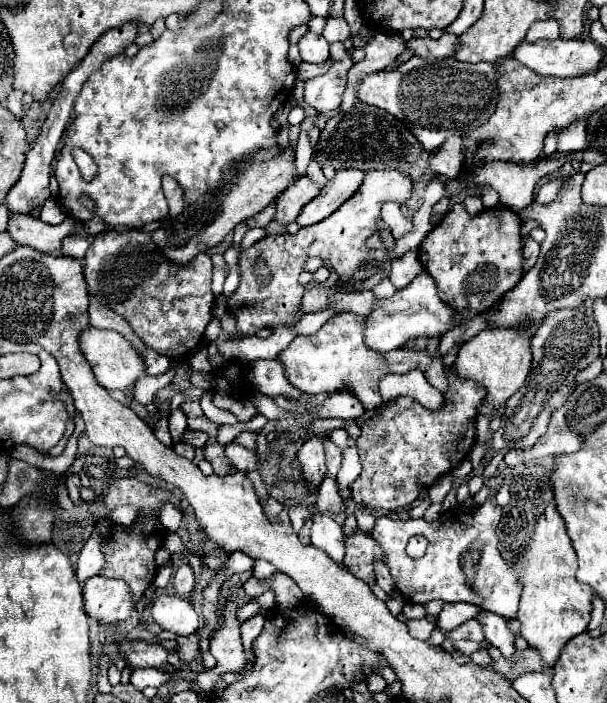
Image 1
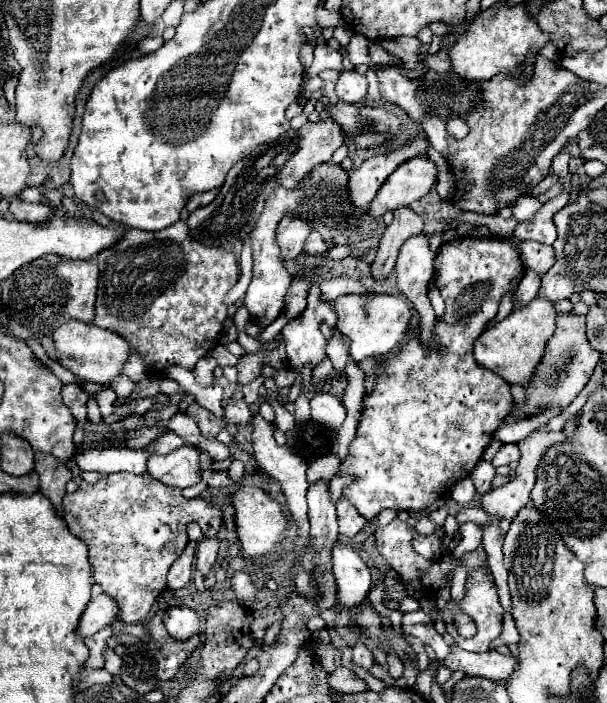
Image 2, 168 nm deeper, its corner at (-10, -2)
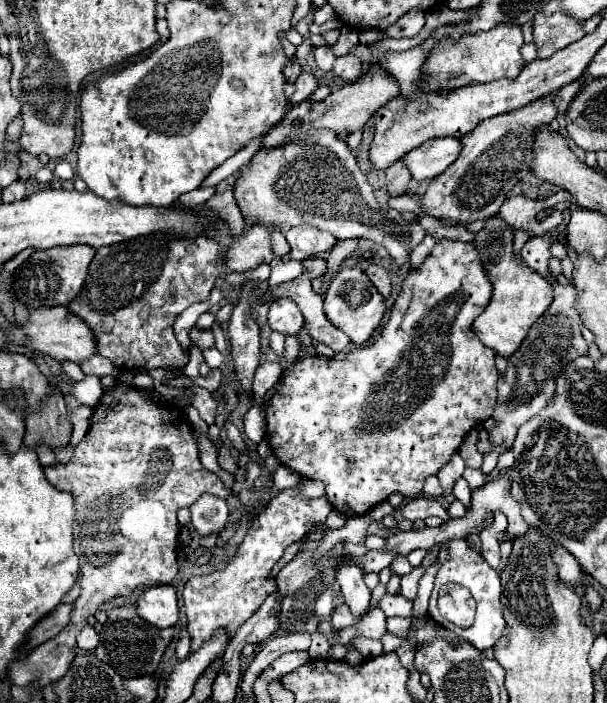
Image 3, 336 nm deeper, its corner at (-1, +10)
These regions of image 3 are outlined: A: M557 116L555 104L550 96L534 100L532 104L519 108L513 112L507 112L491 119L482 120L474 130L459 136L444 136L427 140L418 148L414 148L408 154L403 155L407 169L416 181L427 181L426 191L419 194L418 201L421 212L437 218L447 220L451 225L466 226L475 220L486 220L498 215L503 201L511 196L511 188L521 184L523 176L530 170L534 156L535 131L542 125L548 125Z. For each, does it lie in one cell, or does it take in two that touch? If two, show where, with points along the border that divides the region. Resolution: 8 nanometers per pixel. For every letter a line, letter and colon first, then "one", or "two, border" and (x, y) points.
A: two, border (461, 137), (462, 148), (456, 158), (441, 173), (428, 181)

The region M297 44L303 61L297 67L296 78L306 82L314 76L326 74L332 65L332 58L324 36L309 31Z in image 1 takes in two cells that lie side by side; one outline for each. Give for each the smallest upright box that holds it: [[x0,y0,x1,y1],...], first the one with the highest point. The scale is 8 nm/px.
[[297,31,330,64],[297,58,332,82]]

